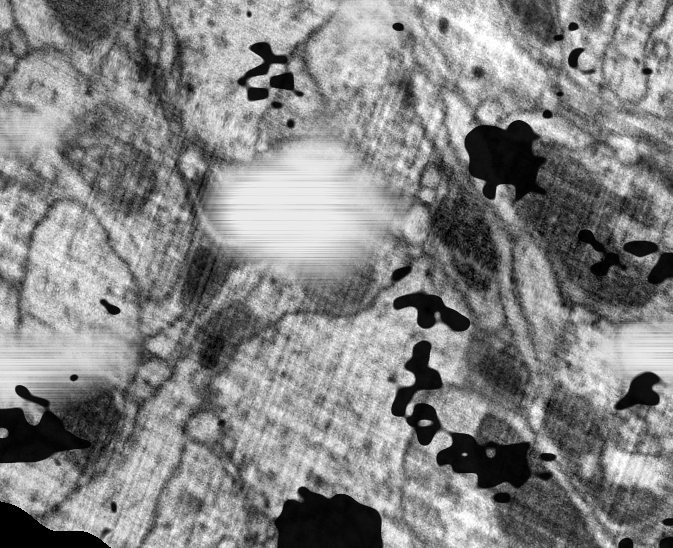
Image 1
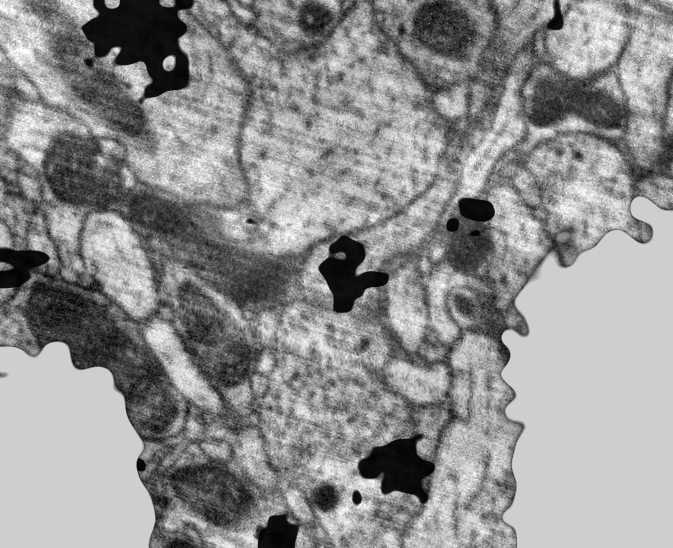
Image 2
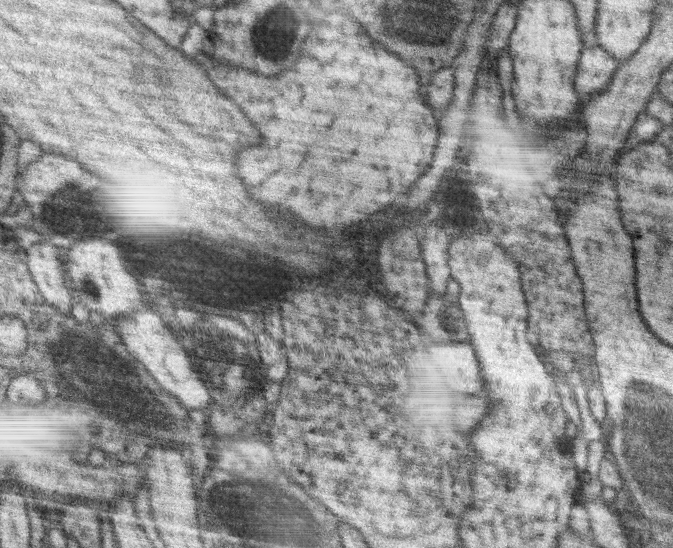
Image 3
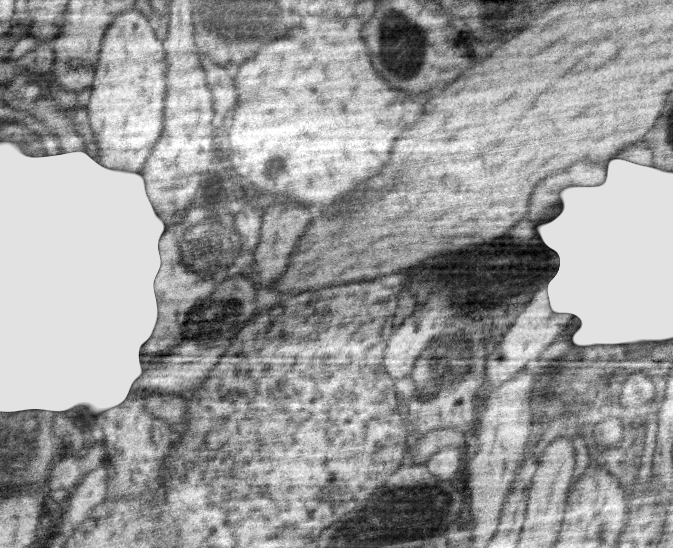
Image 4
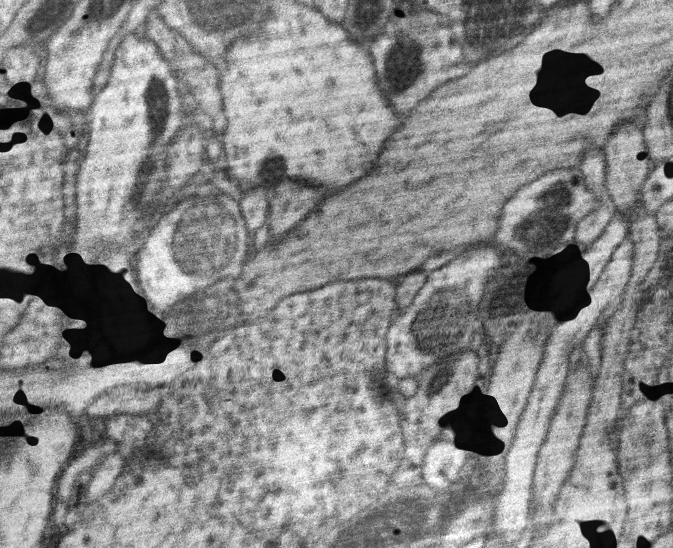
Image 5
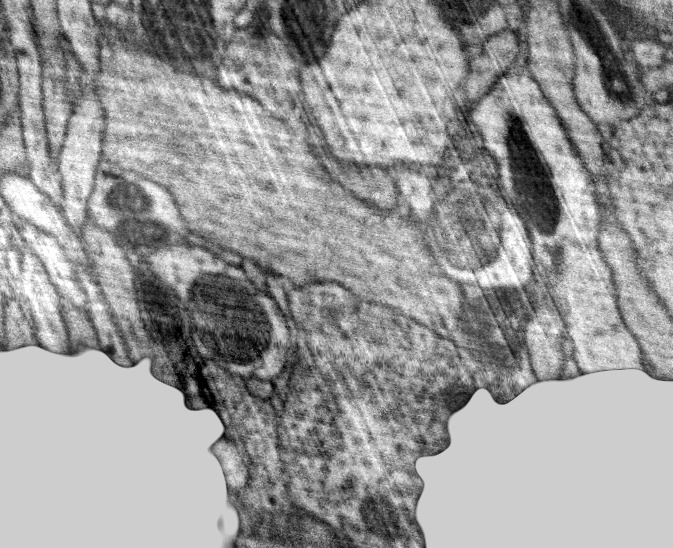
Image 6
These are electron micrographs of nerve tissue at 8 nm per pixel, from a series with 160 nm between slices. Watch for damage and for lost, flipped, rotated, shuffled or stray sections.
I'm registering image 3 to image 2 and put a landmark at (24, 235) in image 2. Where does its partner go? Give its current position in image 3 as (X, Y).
(22, 277)

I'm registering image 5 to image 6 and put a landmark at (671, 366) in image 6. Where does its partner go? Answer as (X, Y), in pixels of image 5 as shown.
(1, 366)

